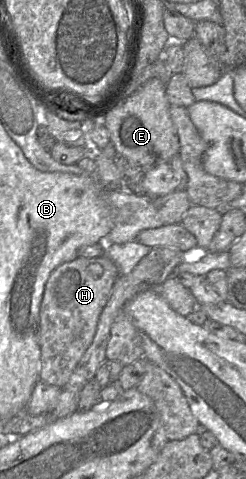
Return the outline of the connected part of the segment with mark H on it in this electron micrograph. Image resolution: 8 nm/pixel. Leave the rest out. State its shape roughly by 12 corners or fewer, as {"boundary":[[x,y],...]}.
{"boundary":[[106,254],[50,274],[39,381],[67,384],[119,275]]}

